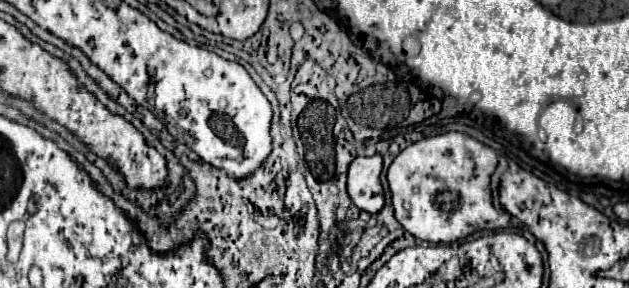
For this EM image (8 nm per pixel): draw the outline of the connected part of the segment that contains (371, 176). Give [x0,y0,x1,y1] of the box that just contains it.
[348,157,384,215]

